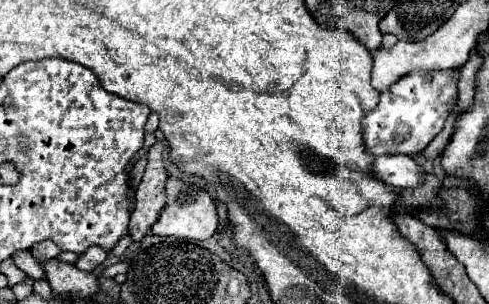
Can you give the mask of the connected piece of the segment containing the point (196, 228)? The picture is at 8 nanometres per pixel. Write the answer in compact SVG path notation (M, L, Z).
M176 177L168 179L166 185L166 205L160 211L158 221L154 223L154 227L150 227L152 235L170 235L170 237L178 237L178 239L194 239L194 241L202 241L214 235L218 227L218 215L216 215L216 207L212 197L208 195L208 191L202 191L198 187L186 185Z

